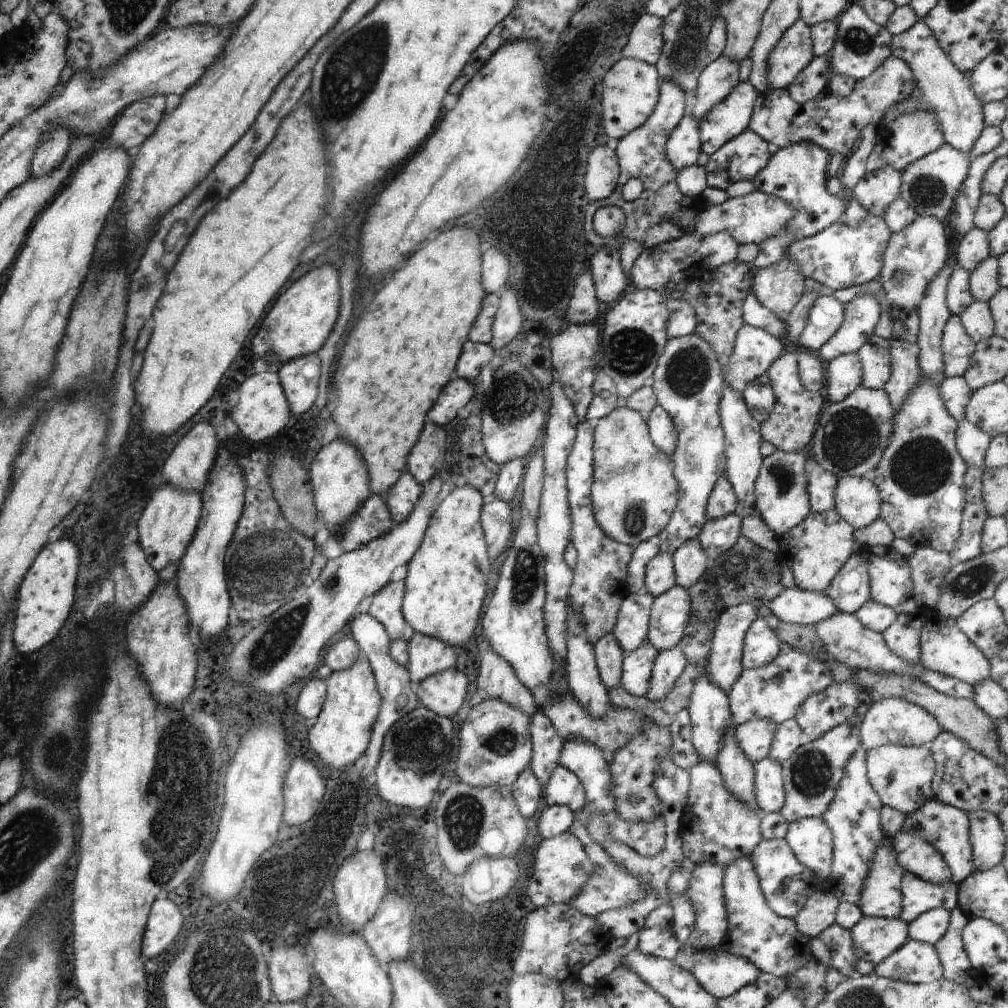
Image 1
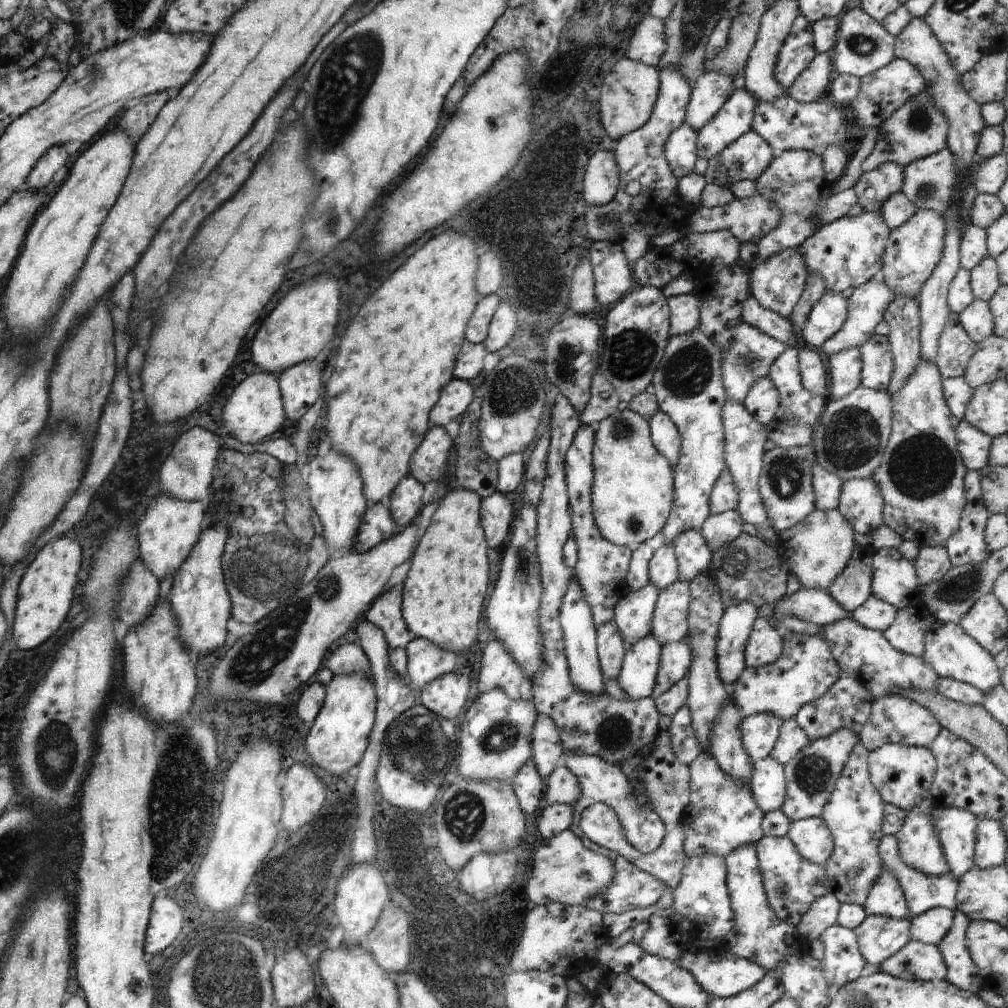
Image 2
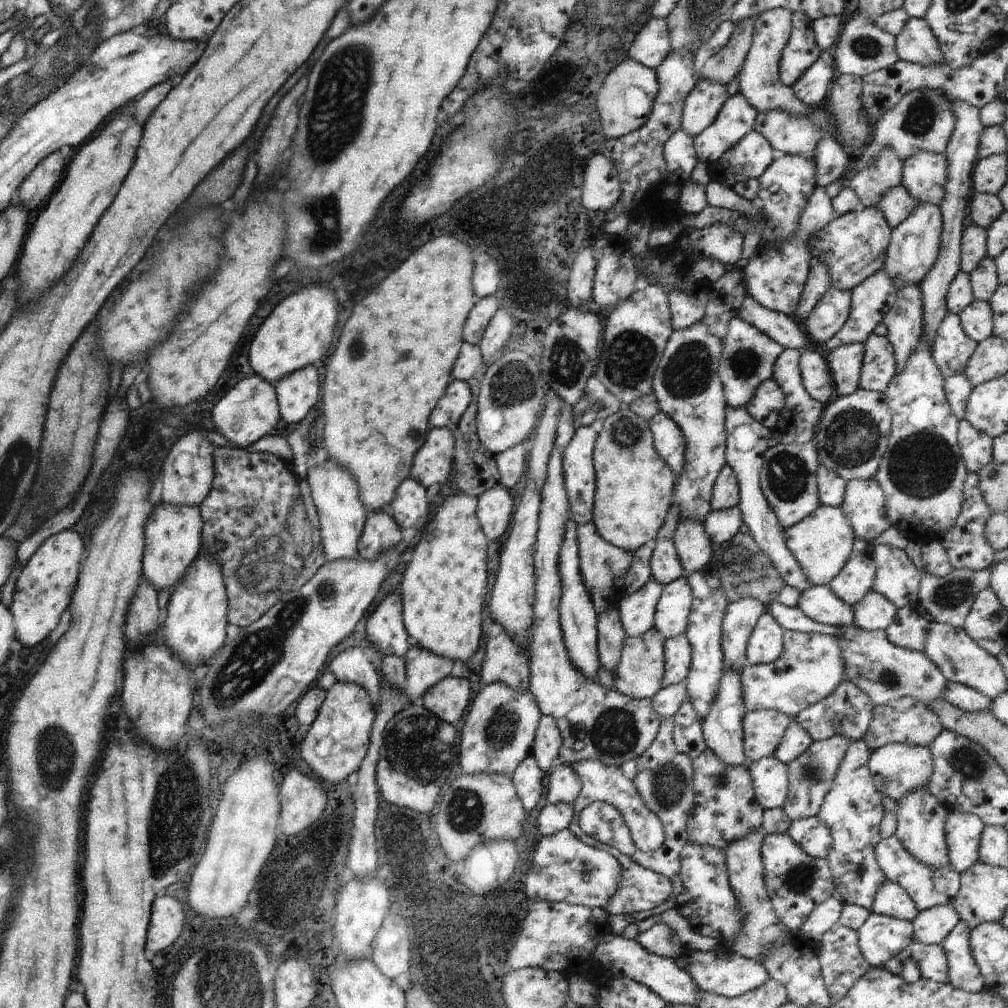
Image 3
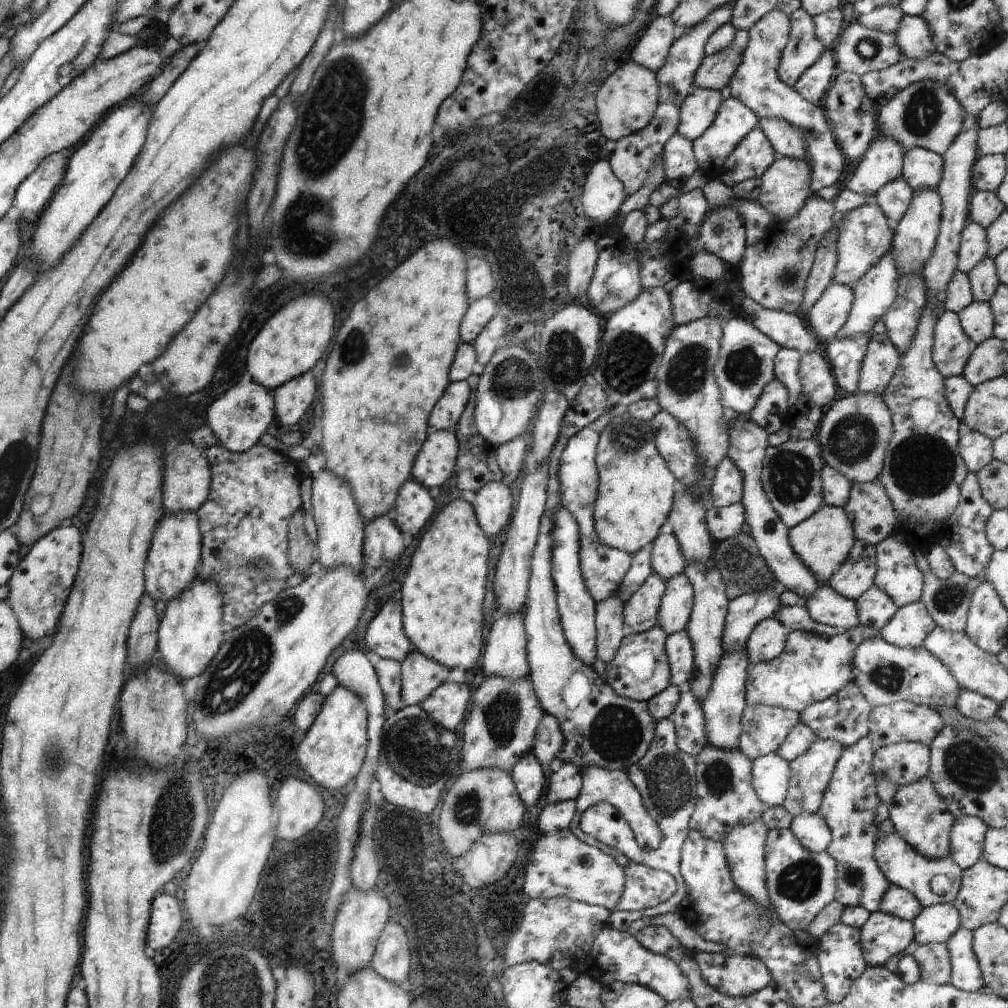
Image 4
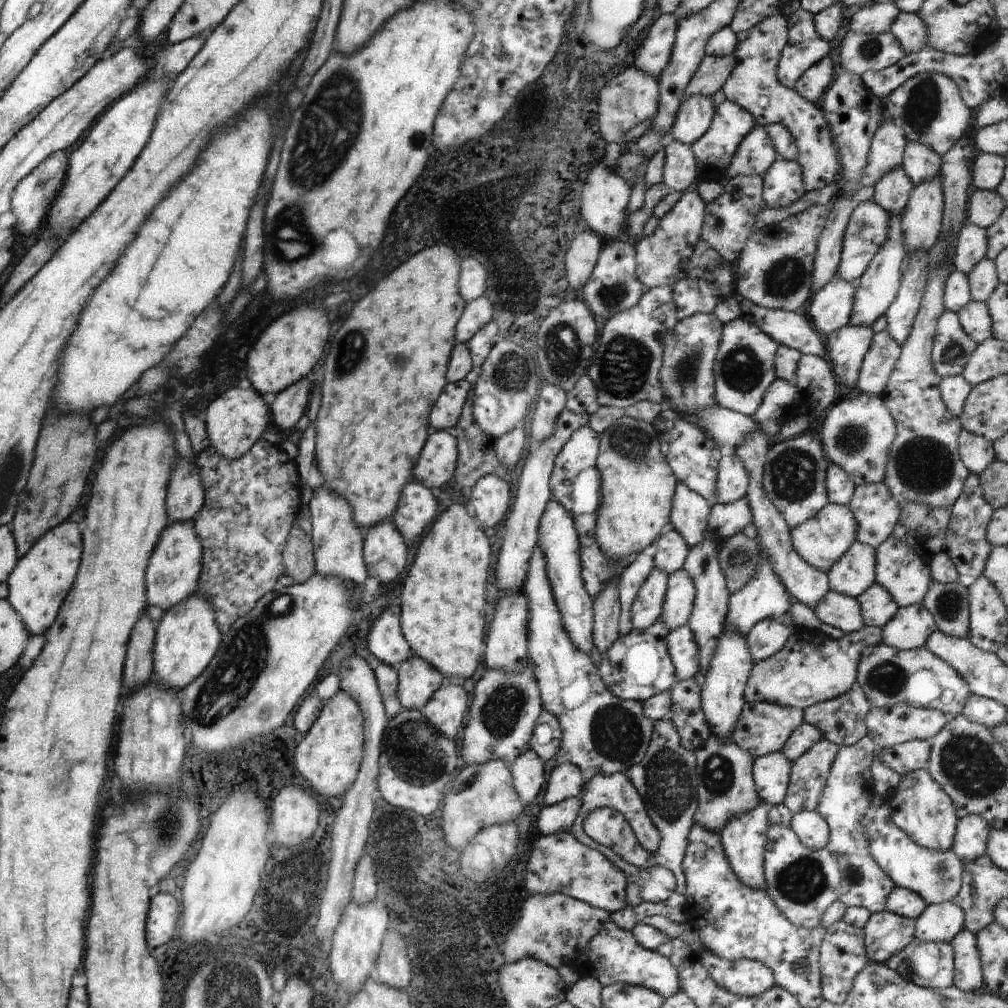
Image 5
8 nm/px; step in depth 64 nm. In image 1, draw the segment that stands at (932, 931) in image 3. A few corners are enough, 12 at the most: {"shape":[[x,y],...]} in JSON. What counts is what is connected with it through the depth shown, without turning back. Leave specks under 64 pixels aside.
{"shape":[[943,907],[908,924],[908,938],[933,945],[945,934],[951,914]]}

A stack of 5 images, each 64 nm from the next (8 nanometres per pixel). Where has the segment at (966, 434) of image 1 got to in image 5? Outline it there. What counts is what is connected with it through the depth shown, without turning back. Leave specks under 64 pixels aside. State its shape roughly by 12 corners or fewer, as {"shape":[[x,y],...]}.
{"shape":[[961,429],[958,456],[969,473],[994,461],[992,442]]}

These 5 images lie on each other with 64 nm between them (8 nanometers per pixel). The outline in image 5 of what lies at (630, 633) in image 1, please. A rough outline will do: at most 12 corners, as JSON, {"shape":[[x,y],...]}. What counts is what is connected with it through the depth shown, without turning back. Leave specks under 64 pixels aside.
{"shape":[[652,568],[631,606],[629,622],[643,630],[659,619],[667,574]]}

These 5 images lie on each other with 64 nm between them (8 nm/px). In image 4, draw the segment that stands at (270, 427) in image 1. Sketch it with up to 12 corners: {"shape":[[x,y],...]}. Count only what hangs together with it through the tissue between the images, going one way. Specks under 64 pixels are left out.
{"shape":[[253,380],[209,404],[221,448],[249,450],[276,420],[271,392]]}

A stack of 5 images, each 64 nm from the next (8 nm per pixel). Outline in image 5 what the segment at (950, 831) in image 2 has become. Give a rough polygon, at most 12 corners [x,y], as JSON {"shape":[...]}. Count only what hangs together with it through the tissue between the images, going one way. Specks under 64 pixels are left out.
{"shape":[[981,816],[958,819],[951,850],[962,866],[984,854]]}

